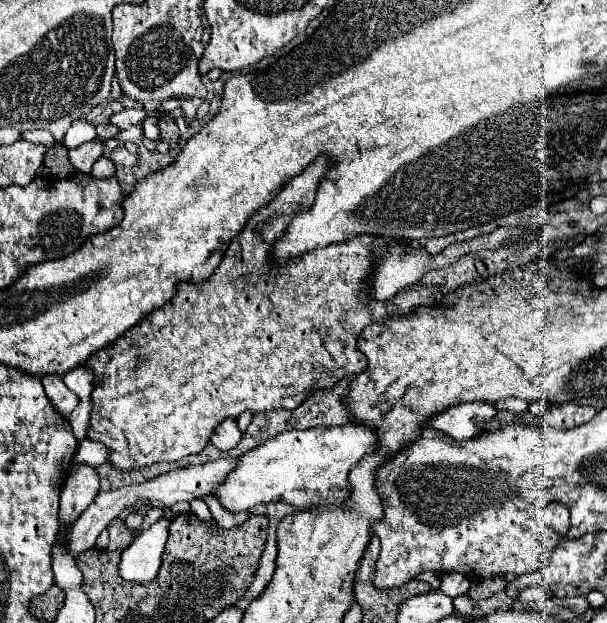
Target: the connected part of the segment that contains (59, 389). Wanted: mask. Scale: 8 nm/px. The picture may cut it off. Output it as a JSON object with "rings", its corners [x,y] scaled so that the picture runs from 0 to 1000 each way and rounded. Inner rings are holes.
{"rings":[[[77,600],[77,604],[68,607],[68,613],[71,613],[71,620],[74,620],[77,639],[84,642],[84,648],[91,652],[91,658],[94,658],[97,665],[114,668],[114,665],[127,655],[127,648],[133,645],[130,636],[120,632],[120,629],[107,620],[104,604],[97,604],[97,600]]]}

